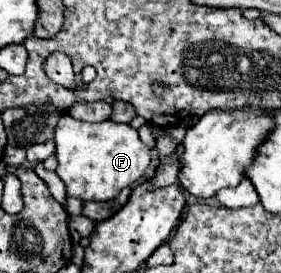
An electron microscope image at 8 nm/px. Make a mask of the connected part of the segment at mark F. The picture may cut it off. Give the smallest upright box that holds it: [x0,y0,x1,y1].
[55,115,149,201]

